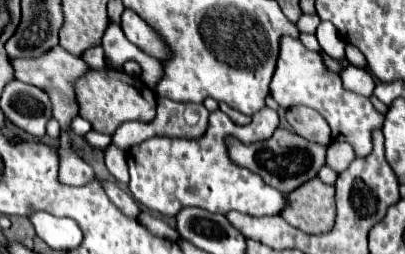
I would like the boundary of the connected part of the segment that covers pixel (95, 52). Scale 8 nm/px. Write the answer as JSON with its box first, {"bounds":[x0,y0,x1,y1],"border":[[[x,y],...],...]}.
{"bounds":[81,44,105,69],"border":[[[101,44],[92,47],[85,51],[81,58],[89,65],[91,68],[94,69],[101,69],[105,67],[105,57],[104,51],[101,47]]]}

